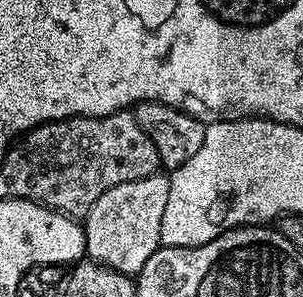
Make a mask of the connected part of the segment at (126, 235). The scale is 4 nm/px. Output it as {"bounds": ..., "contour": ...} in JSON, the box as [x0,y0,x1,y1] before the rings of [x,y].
{"bounds":[82,172,170,276],"contour":[[[156,172],[148,178],[117,184],[117,188],[109,188],[109,192],[101,195],[82,223],[87,241],[86,257],[100,266],[138,276],[141,268],[145,268],[145,260],[161,245],[161,216],[165,216],[170,183],[166,173]]]}

